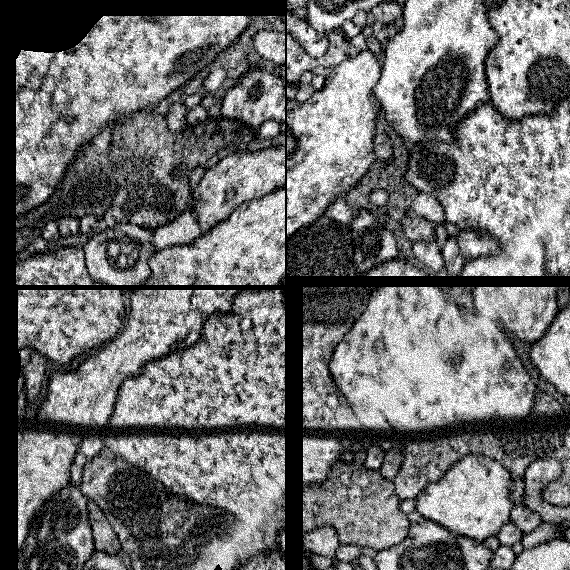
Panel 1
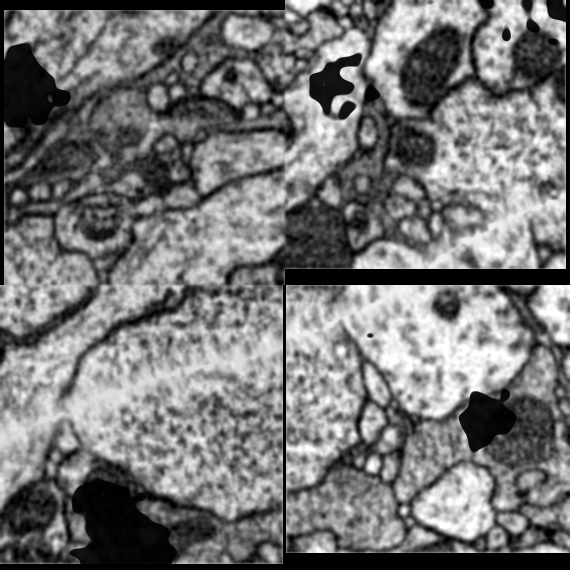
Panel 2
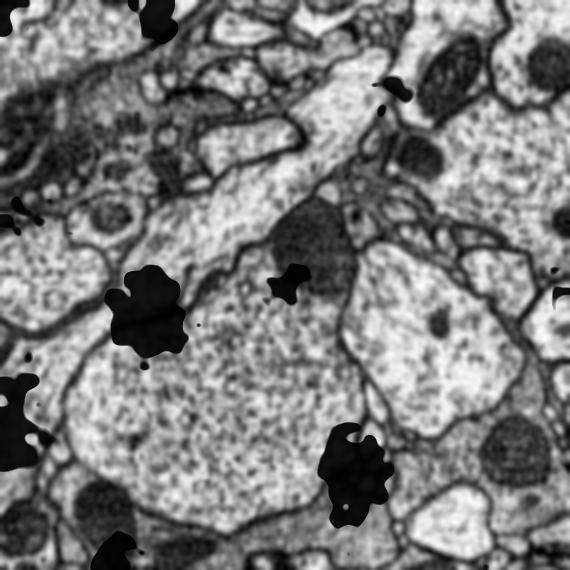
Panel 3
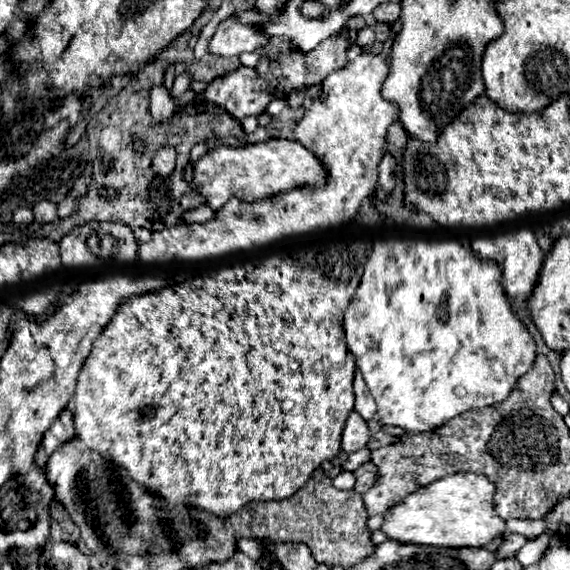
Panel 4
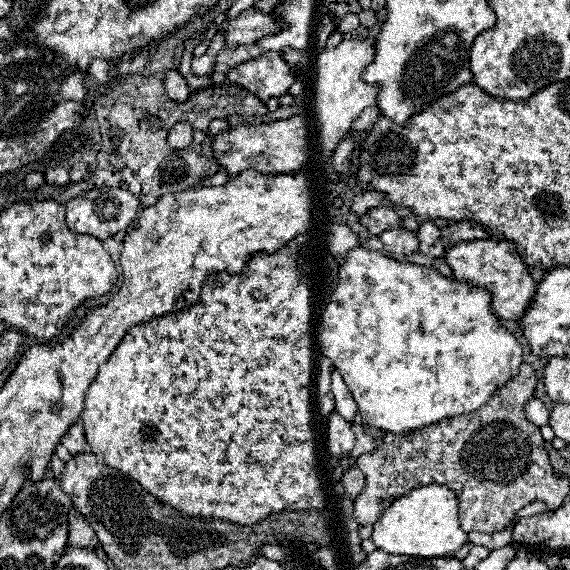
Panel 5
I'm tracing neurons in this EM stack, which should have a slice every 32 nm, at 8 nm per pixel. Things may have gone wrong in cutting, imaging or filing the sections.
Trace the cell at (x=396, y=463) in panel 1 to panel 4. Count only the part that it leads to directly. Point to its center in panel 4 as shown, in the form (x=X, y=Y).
(x=366, y=473)

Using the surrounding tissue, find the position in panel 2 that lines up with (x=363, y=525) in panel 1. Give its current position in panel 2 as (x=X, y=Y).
(x=363, y=528)

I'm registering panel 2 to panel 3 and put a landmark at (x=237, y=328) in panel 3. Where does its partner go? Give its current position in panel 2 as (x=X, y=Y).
(x=227, y=324)

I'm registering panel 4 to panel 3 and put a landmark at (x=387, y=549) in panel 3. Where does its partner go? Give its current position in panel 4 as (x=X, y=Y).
(x=362, y=545)

